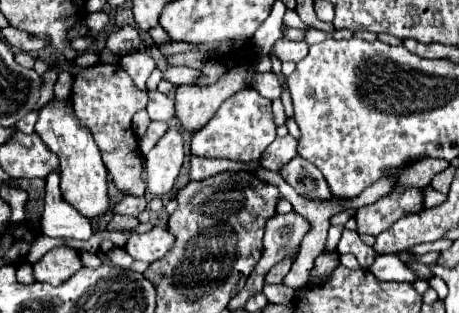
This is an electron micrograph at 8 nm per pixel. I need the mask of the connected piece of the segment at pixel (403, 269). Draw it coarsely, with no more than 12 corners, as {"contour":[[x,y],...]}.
{"contour":[[382,254],[372,274],[384,282],[416,282],[418,274],[394,254]]}

